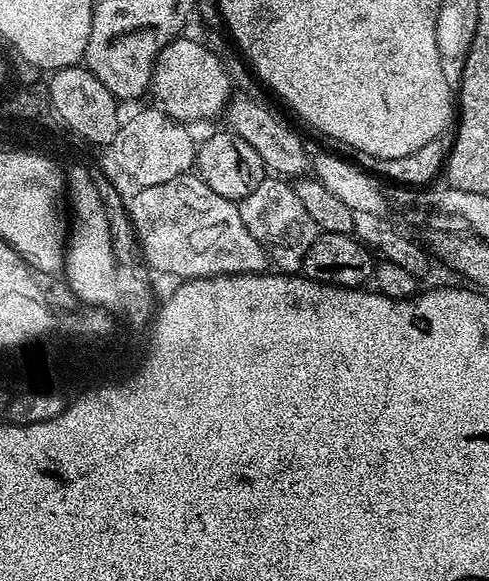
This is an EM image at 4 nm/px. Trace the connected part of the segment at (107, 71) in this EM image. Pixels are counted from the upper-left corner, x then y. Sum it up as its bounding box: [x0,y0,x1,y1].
[83,24,178,101]

